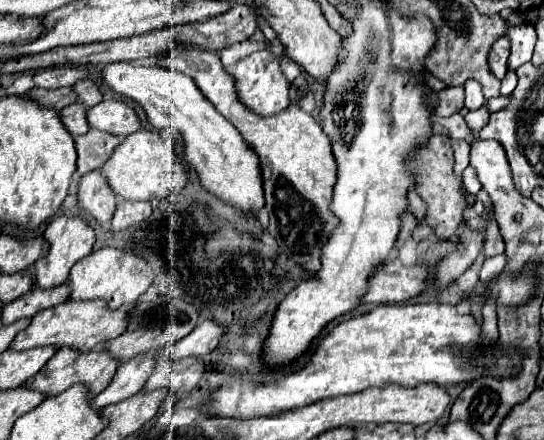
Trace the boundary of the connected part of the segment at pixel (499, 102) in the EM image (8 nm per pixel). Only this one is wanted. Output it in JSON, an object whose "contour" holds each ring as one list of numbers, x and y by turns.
{"contour":[[497,96,497,98,487,98,485,100,485,108,489,108,491,112,499,112,509,104,511,96]]}

